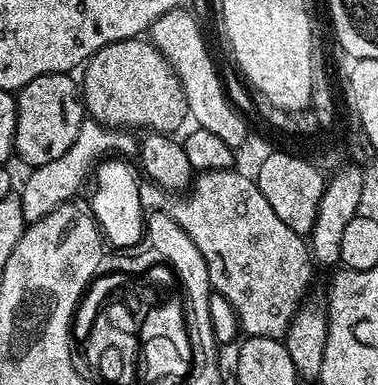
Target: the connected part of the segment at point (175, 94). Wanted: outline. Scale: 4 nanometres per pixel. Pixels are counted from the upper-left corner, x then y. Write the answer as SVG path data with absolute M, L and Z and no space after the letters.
M136 38L113 42L109 46L97 50L87 61L82 72L81 99L86 115L112 130L143 128L142 130L147 132L175 134L178 133L177 130L183 123L188 123L187 99L179 77L171 68L170 62L155 49L150 39Z

